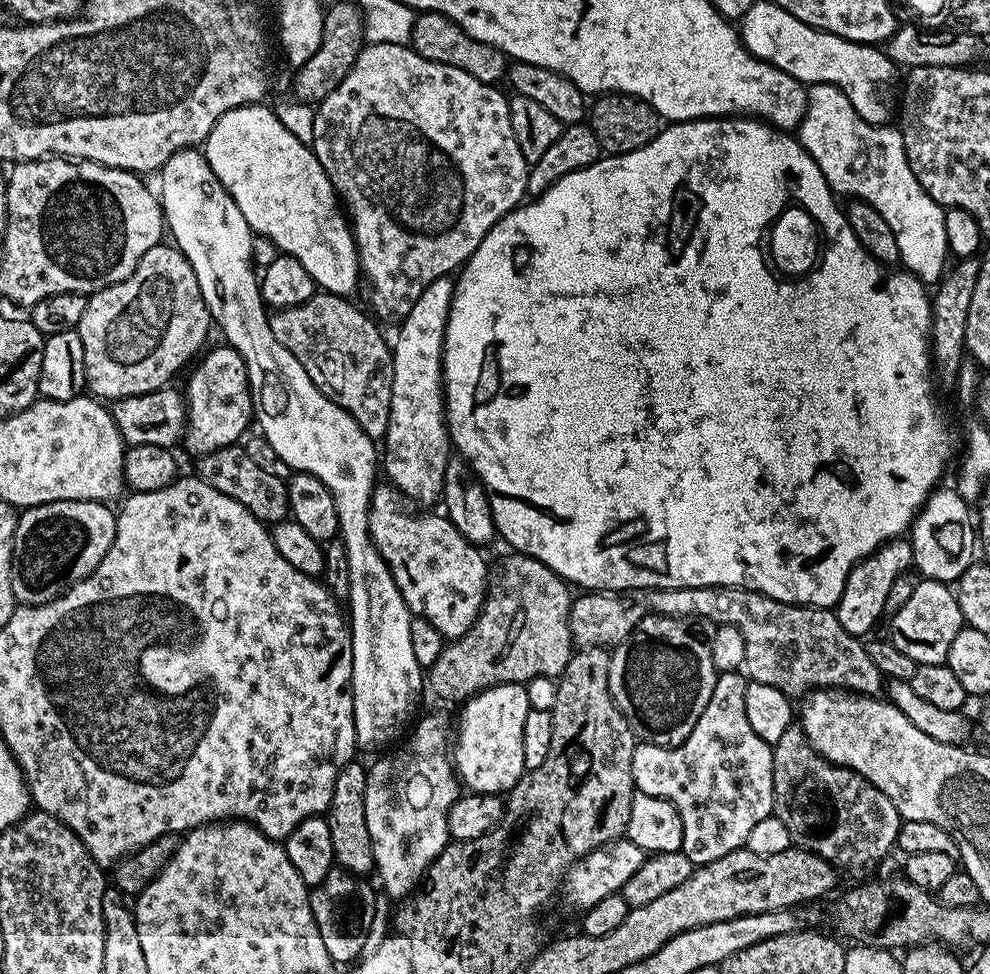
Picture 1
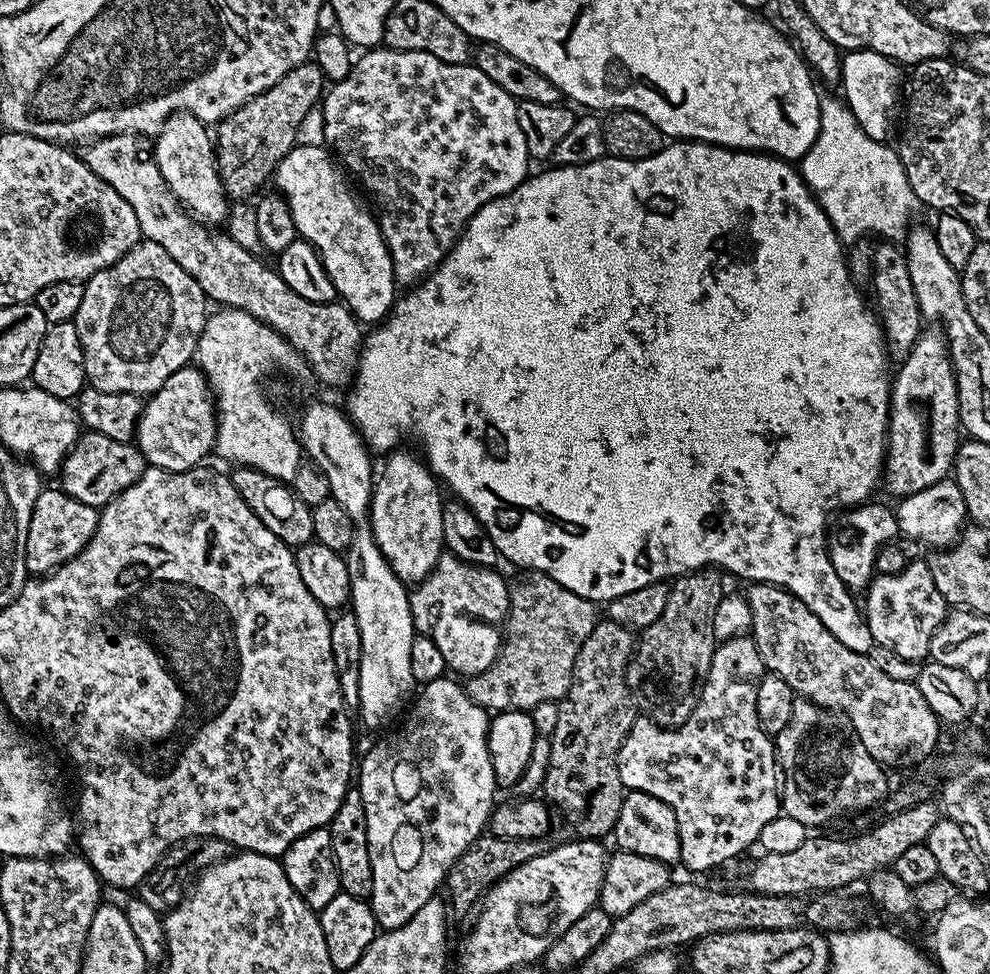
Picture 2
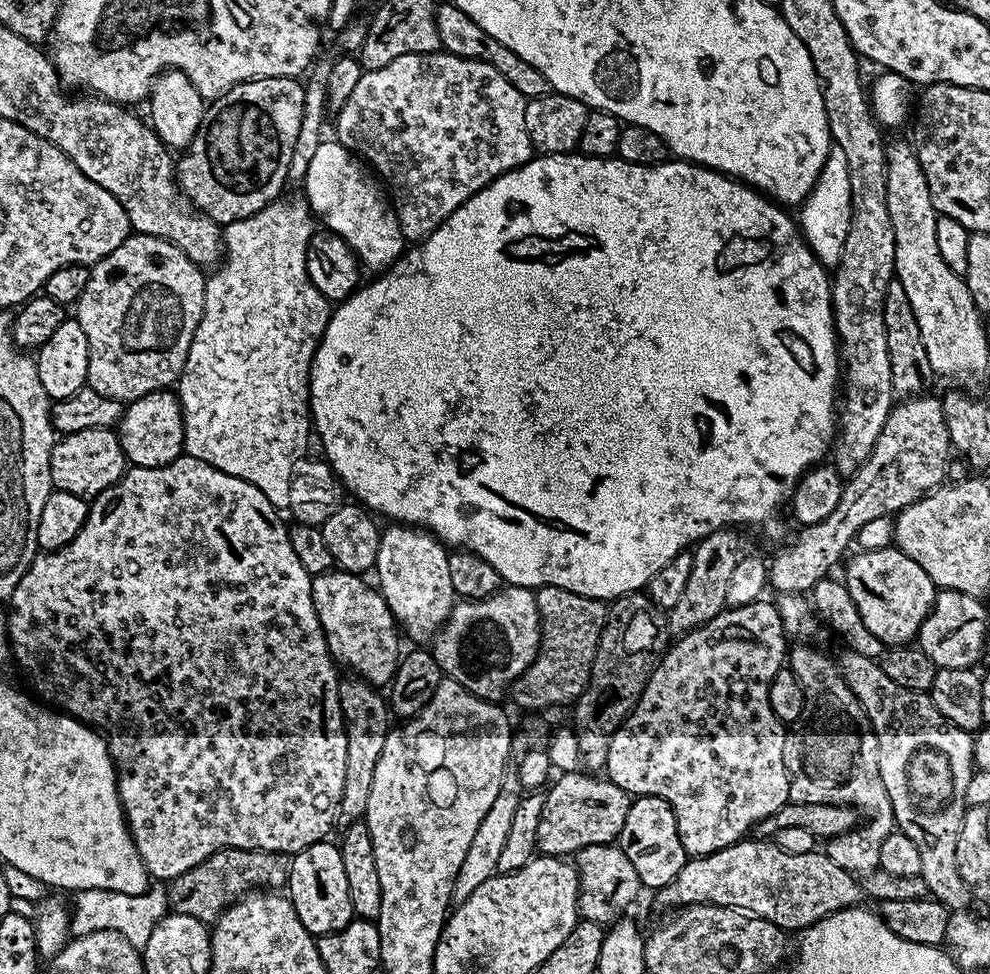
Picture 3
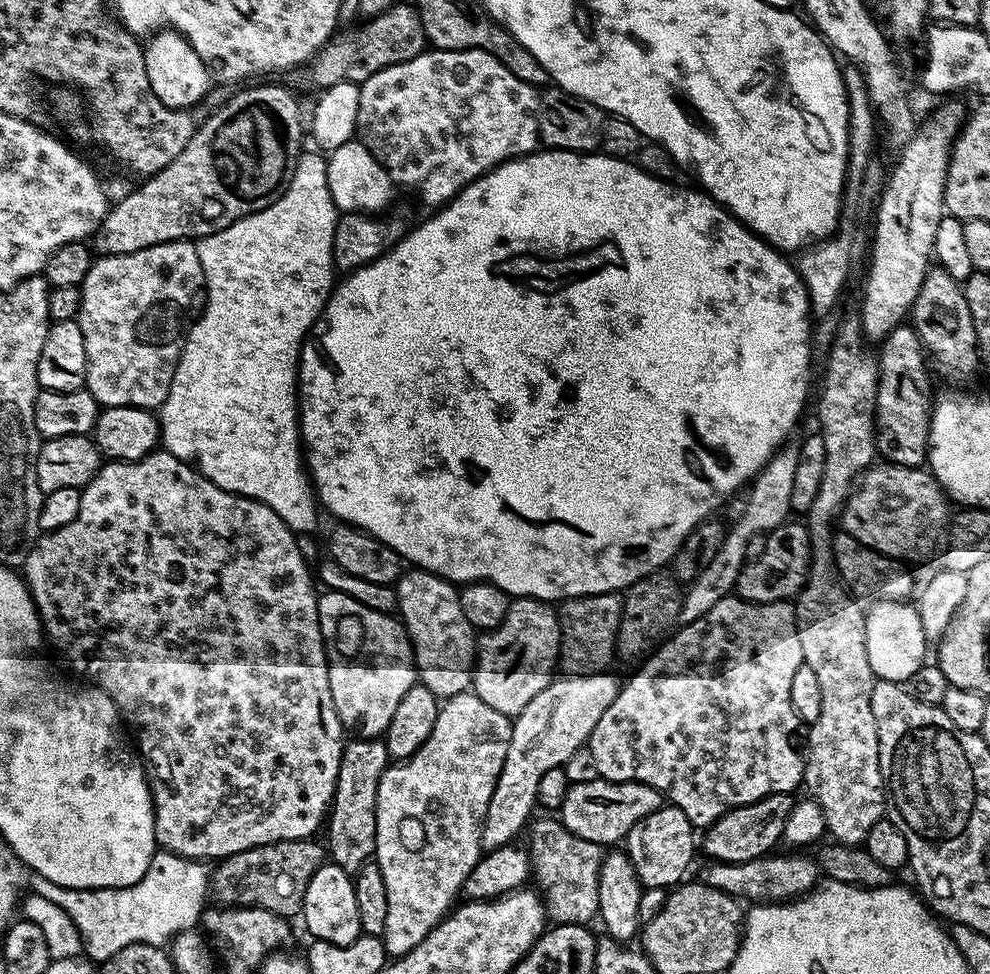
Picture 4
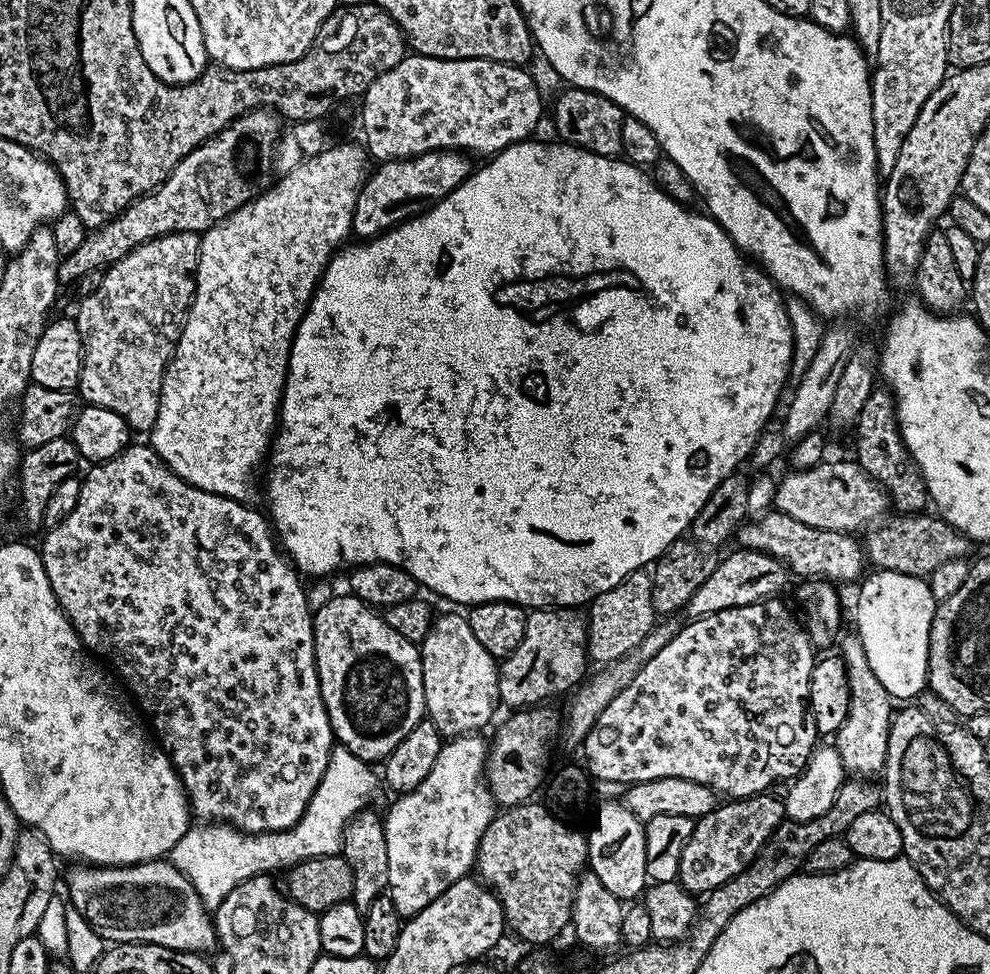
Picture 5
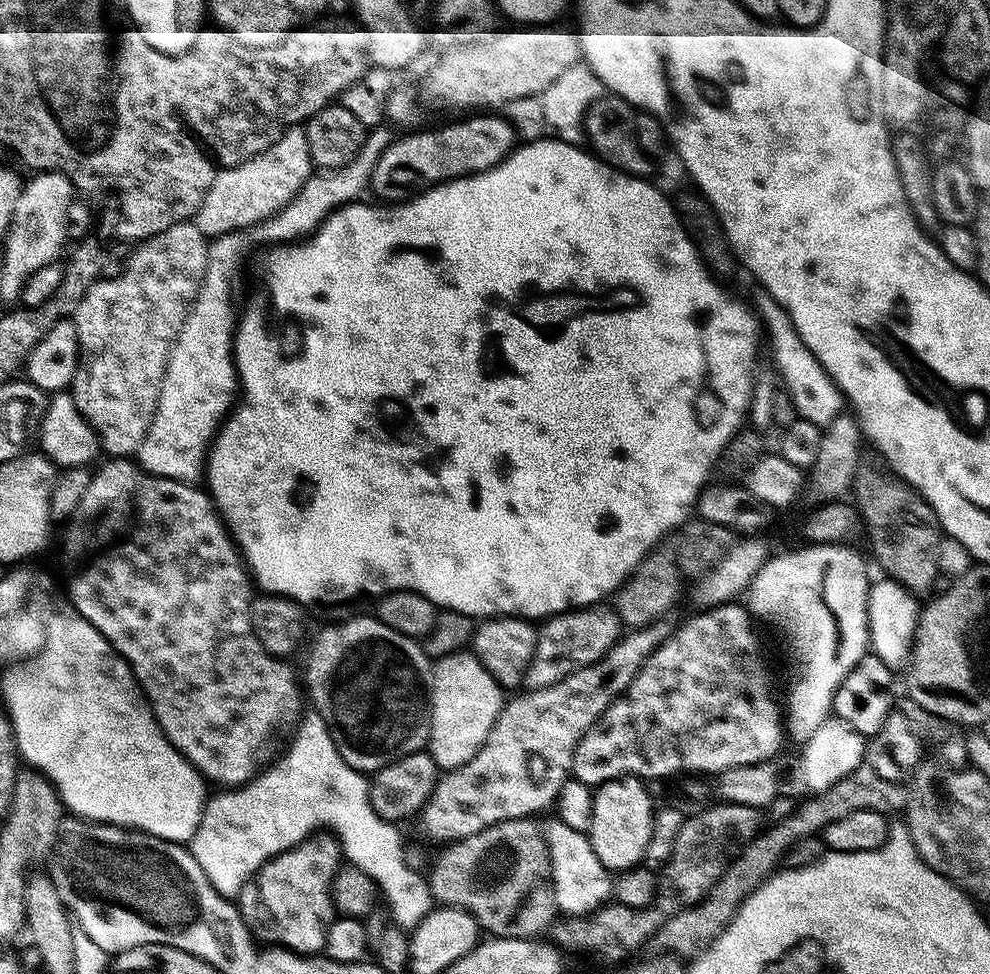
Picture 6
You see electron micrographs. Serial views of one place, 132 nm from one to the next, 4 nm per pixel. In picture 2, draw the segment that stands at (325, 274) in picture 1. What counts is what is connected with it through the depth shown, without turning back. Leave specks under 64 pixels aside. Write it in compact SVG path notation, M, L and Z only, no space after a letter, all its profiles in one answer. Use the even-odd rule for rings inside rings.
M297 144L276 168L274 182L278 184L277 189L290 206L297 237L309 240L316 247L316 253L324 263L328 277L334 282L337 297L352 311L352 315L361 325L375 326L391 313L398 299L396 275L390 250L380 233L379 219L360 205L359 198L352 193L352 188L344 181L343 175L345 176L345 173L338 167L327 147Z

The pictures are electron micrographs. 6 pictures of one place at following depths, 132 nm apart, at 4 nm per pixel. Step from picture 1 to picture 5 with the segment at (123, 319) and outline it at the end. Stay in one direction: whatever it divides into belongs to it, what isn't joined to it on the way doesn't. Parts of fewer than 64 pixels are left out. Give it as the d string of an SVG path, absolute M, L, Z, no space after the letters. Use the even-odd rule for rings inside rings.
M175 232L138 246L104 272L102 286L79 301L80 313L74 316L84 340L84 365L80 371L78 396L84 404L114 410L128 423L133 433L151 433L158 418L160 391L168 361L176 353L176 343L184 329L184 317L196 292L196 267L200 257L200 236L194 232Z

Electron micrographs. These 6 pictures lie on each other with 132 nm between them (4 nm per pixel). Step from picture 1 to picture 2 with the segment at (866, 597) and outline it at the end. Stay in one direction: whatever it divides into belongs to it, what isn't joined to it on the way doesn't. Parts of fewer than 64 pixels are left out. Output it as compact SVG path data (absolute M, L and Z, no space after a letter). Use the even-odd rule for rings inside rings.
M865 502L857 504L855 508L847 509L843 513L844 517L837 524L835 521L826 532L826 547L830 562L834 566L834 574L842 578L842 582L853 594L863 593L872 583L880 551L892 539L901 535L895 511L891 507L888 509L884 504L872 503Z

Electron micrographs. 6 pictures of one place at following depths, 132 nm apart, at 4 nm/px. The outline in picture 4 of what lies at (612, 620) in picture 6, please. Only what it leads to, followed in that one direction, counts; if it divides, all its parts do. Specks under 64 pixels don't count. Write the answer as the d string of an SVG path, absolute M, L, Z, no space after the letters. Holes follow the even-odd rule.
M516 598L496 628L479 633L471 691L498 714L515 718L554 679L560 658L560 617L551 603Z

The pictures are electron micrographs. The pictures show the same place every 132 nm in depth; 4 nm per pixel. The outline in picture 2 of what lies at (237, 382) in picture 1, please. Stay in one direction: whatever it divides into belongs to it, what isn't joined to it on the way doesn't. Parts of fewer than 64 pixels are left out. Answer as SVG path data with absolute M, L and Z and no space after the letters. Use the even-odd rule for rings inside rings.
M196 366L174 370L157 392L147 397L134 443L145 461L167 472L185 472L203 465L216 446L216 409L208 379Z

